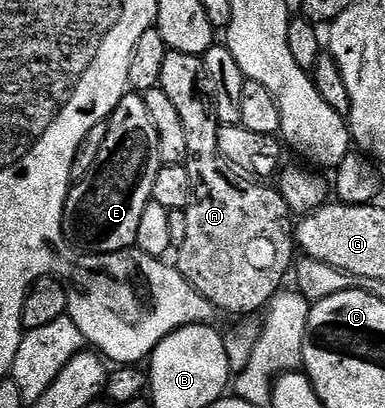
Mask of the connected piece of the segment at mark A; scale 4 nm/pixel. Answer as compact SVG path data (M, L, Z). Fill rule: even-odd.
M169 51L166 62L162 62L161 90L174 102L178 115L182 117L182 126L186 130L186 146L188 159L186 167L190 174L192 197L186 214L186 242L175 253L174 266L206 298L212 303L217 313L229 312L232 316L248 316L251 312L264 310L270 304L273 296L281 291L280 283L284 275L289 275L294 264L294 224L286 202L279 191L272 186L261 186L251 179L245 178L239 172L229 168L220 156L218 150L218 134L222 127L220 119L216 117L216 106L212 103L209 92L206 66L203 59L194 54L182 54Z

